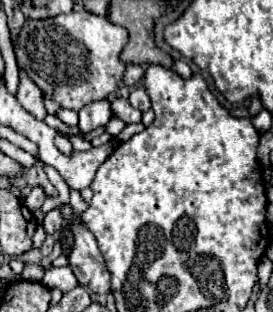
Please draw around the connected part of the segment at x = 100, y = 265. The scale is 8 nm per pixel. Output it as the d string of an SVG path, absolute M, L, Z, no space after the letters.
M60 206L60 210L64 212L64 218L68 218L74 232L74 248L68 260L70 260L70 268L76 280L96 294L108 294L110 272L106 268L102 252L98 250L96 238L92 236L88 228L84 228L84 224L76 224L70 206Z

